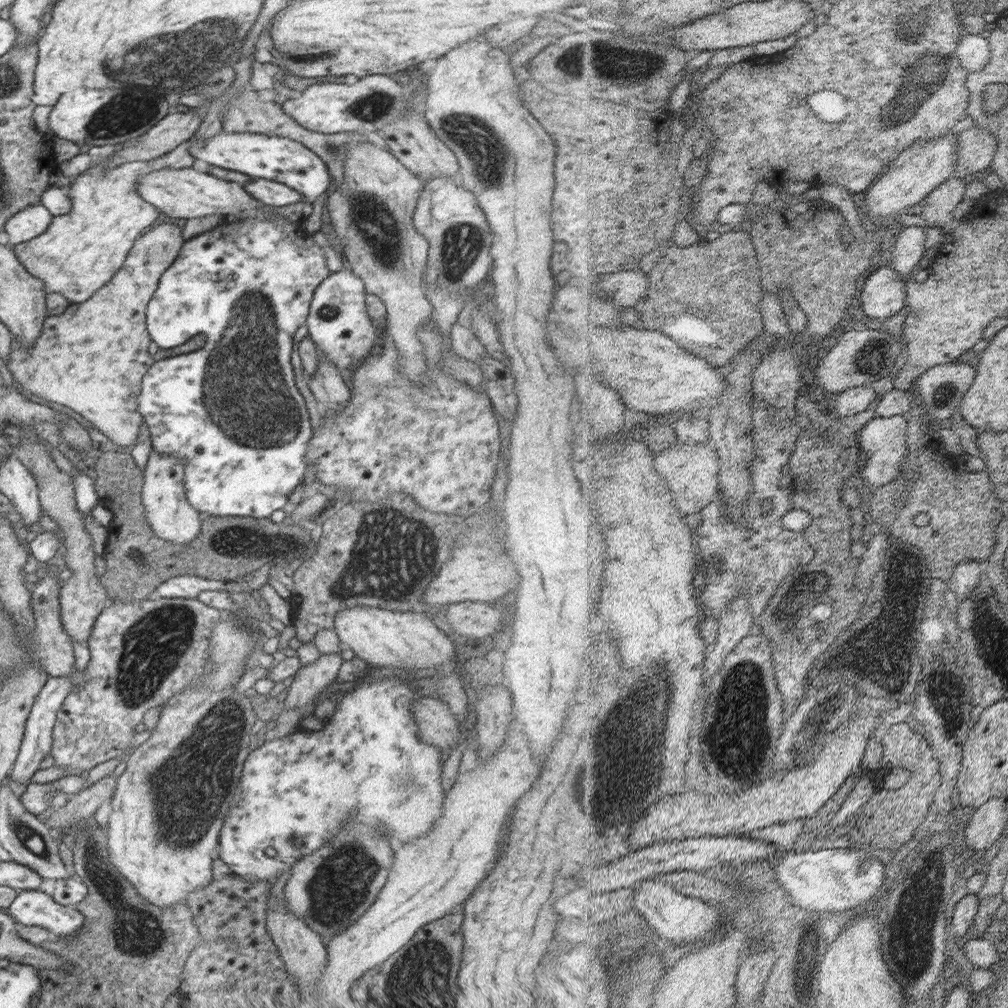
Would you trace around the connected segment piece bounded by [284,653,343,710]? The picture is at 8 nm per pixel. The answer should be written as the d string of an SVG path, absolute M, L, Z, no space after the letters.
M321 654L308 666L301 667L290 684L284 710L304 706L334 682L343 660L340 654Z

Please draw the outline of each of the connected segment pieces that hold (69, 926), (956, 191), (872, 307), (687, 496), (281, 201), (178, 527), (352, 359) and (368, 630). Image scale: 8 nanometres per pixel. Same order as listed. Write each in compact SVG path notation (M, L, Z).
M34 890L19 891L18 897L7 910L9 916L20 926L40 926L58 937L66 938L68 942L78 936L78 932L85 922L85 916L75 906L60 905L48 894Z
M954 175L950 177L942 186L939 186L924 204L922 216L932 227L946 226L954 221L957 217L954 215L958 204L965 200L966 190L968 190L968 178L961 178L961 176Z
M892 264L873 271L863 287L864 314L877 320L887 320L904 310L908 300L906 282L907 278Z
M712 441L696 445L676 444L657 456L656 468L672 489L682 514L688 515L703 511L717 497L721 489L719 476L722 461L719 450Z
M262 178L250 180L250 183L244 185L244 190L250 193L252 198L257 198L261 203L272 206L288 206L303 201L303 194L296 192L296 190Z
M152 450L145 470L143 471L143 487L141 490L144 518L154 535L165 541L186 544L200 534L202 514L187 499L185 491L185 466L176 456L162 456Z
M337 271L325 278L314 291L309 315L305 325L308 327L308 336L315 342L318 351L322 351L327 359L330 359L341 369L355 370L357 364L366 358L374 347L381 341L381 330L383 321L374 321L367 315L366 293L364 281L353 271Z
M350 607L335 614L333 630L339 639L354 651L355 656L365 660L371 667L390 667L398 671L415 671L436 668L433 677L428 677L426 692L446 703L455 717L462 723L467 717L468 695L462 686L460 662L454 661L455 644L428 618L426 612L393 611L378 607Z

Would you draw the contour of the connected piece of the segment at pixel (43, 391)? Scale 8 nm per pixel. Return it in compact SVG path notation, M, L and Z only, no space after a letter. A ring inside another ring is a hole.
M160 223L149 229L135 241L124 264L102 288L84 302L71 303L57 317L48 317L41 336L31 347L25 347L16 339L12 340L7 368L12 373L14 383L33 395L42 397L42 400L70 408L119 447L134 447L143 424L136 400L140 395L140 383L156 361L148 354L151 336L147 329L147 306L160 277L179 255L183 243L182 223L177 226Z

